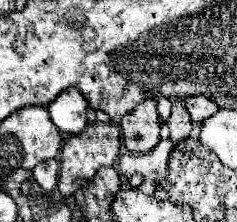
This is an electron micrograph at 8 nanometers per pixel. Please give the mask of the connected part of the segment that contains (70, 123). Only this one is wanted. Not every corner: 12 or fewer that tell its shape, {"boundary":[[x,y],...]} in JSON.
{"boundary":[[69,87],[47,105],[53,125],[79,133],[87,125],[87,101]]}

